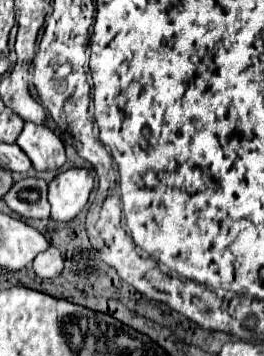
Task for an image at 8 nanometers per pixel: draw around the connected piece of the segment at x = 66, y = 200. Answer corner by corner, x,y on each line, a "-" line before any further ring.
67,169
49,183
51,217
55,221
71,221
87,205
93,189
93,177
87,169

